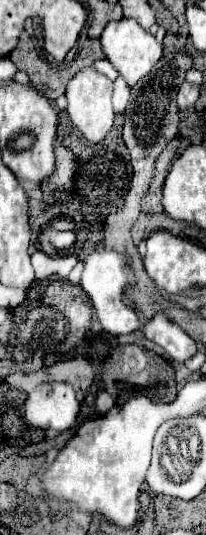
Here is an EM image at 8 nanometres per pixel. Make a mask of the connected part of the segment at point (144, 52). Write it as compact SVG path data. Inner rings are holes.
M119 19L119 21L107 23L99 41L101 41L105 57L117 69L117 73L123 75L123 79L127 81L129 87L133 87L141 77L145 77L163 55L163 45L151 33L141 29L137 25L137 21L133 21L133 19Z

